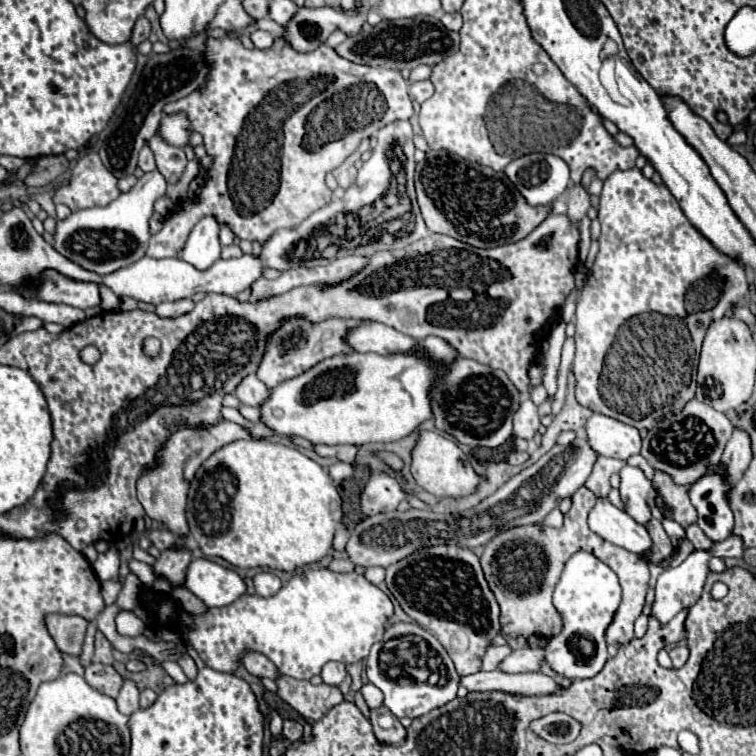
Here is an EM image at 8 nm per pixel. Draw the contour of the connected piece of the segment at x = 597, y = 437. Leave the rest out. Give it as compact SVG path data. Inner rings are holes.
M592 414L586 422L586 432L590 446L594 446L600 456L626 460L640 452L640 432L616 418Z

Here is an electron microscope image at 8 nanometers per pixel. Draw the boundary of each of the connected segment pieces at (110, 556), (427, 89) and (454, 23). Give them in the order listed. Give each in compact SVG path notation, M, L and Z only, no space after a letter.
M110 548L108 552L104 554L98 554L96 562L92 564L94 568L94 574L100 582L104 580L112 580L118 576L118 568L120 568L120 560L118 560L118 550L116 548Z
M422 80L422 82L414 82L412 84L412 98L422 104L424 100L428 100L434 94L434 86L430 80Z
M448 12L448 14L444 14L444 16L442 16L442 24L444 24L448 30L458 32L460 26L462 26L462 16L460 16L460 12Z

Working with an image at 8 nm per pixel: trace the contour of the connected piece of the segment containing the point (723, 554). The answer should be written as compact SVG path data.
M732 534L730 538L726 538L724 542L718 542L718 546L712 548L712 554L718 556L718 558L728 558L728 556L734 556L734 558L740 558L744 554L744 542L740 536Z

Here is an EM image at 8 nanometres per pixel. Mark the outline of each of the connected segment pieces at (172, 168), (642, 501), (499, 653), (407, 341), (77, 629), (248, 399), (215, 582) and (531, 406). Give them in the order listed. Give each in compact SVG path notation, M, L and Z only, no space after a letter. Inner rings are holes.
M154 136L148 146L154 152L158 172L168 180L168 184L176 184L186 168L186 162L188 162L184 150L162 142L162 138L158 138L158 136Z
M624 466L620 470L620 478L620 498L624 504L624 512L632 516L638 524L646 526L652 520L652 512L648 506L648 494L652 490L650 480L640 468L632 466Z
M507 645L503 646L490 646L482 658L482 668L484 671L495 670L498 664L506 658L512 649Z
M362 320L356 328L346 334L346 344L356 352L376 352L376 354L392 354L392 352L410 352L416 344L414 338L372 320Z
M50 614L46 618L46 626L50 636L54 638L56 646L64 654L78 656L82 652L86 626L88 622L80 616L62 616L62 614Z
M250 374L250 376L246 376L246 378L238 384L238 388L236 388L234 394L240 398L242 404L262 406L262 404L266 402L266 398L270 396L270 390L266 388L264 382L260 382L254 374Z
M196 558L188 564L182 586L196 594L206 606L216 608L228 606L246 592L246 582L236 570L206 558Z
M526 398L522 400L518 412L514 414L514 434L524 440L532 440L540 428L540 416L536 404Z

